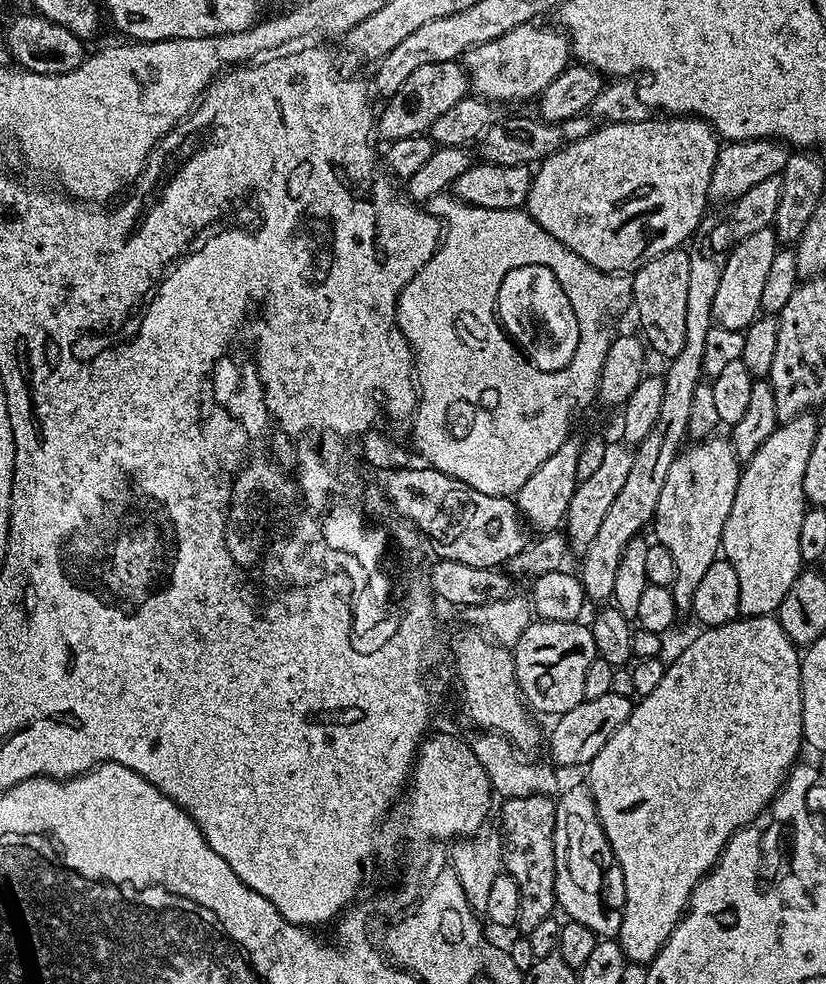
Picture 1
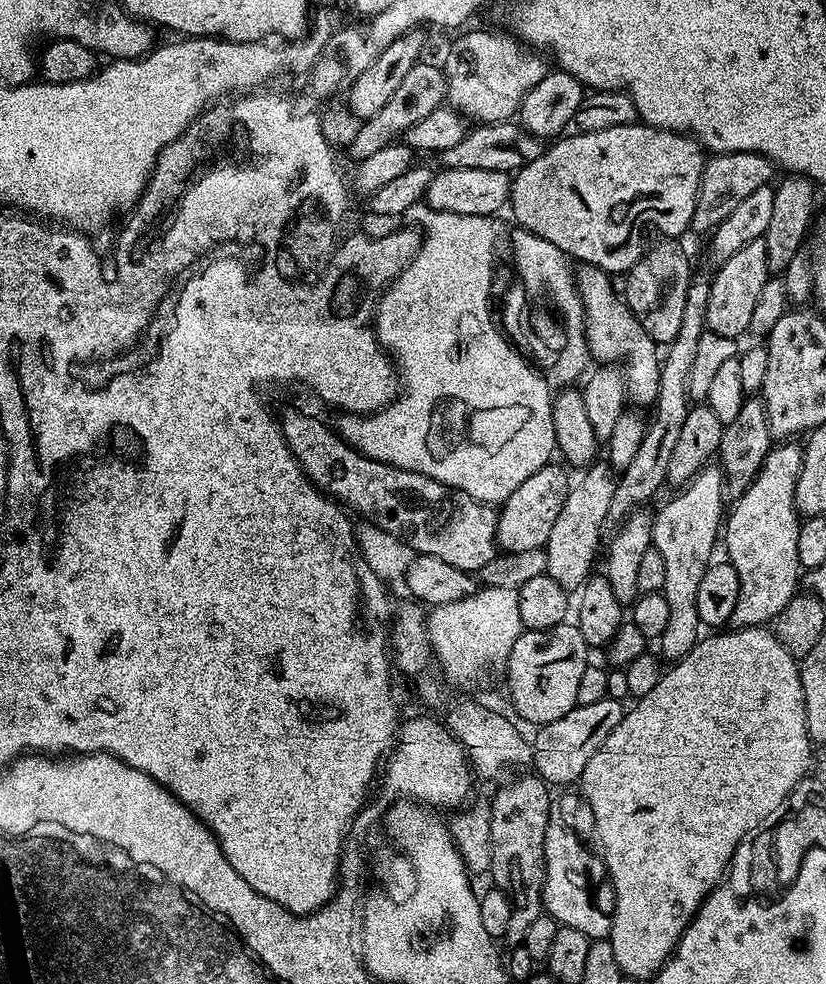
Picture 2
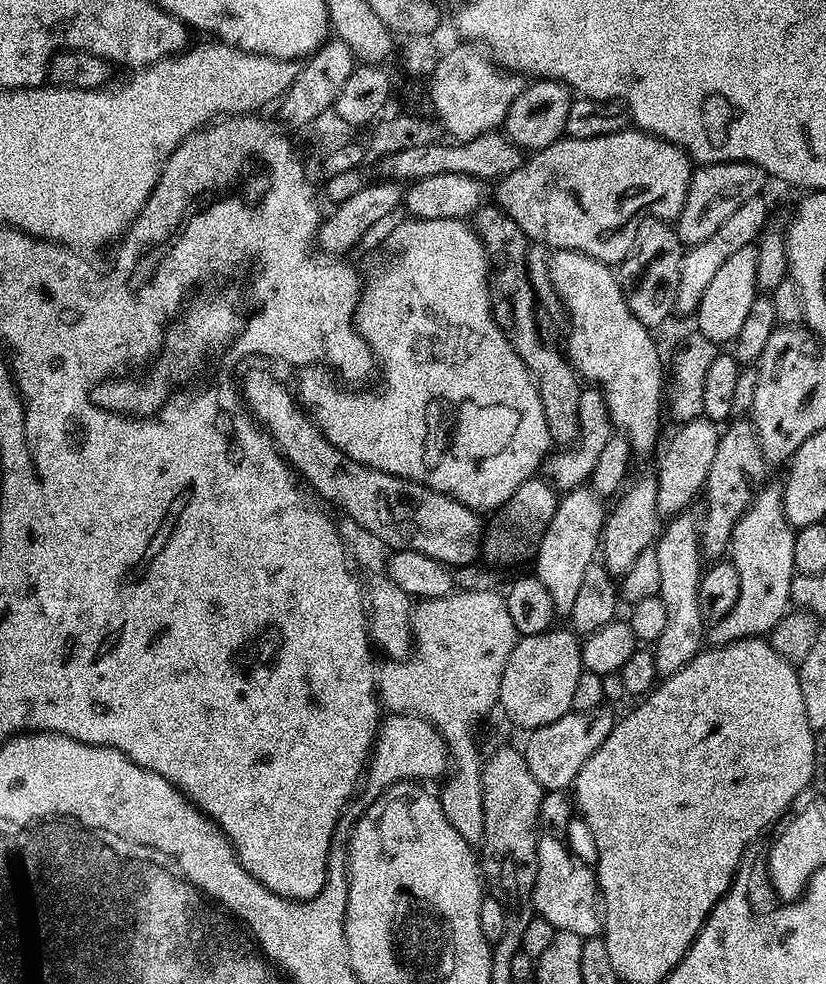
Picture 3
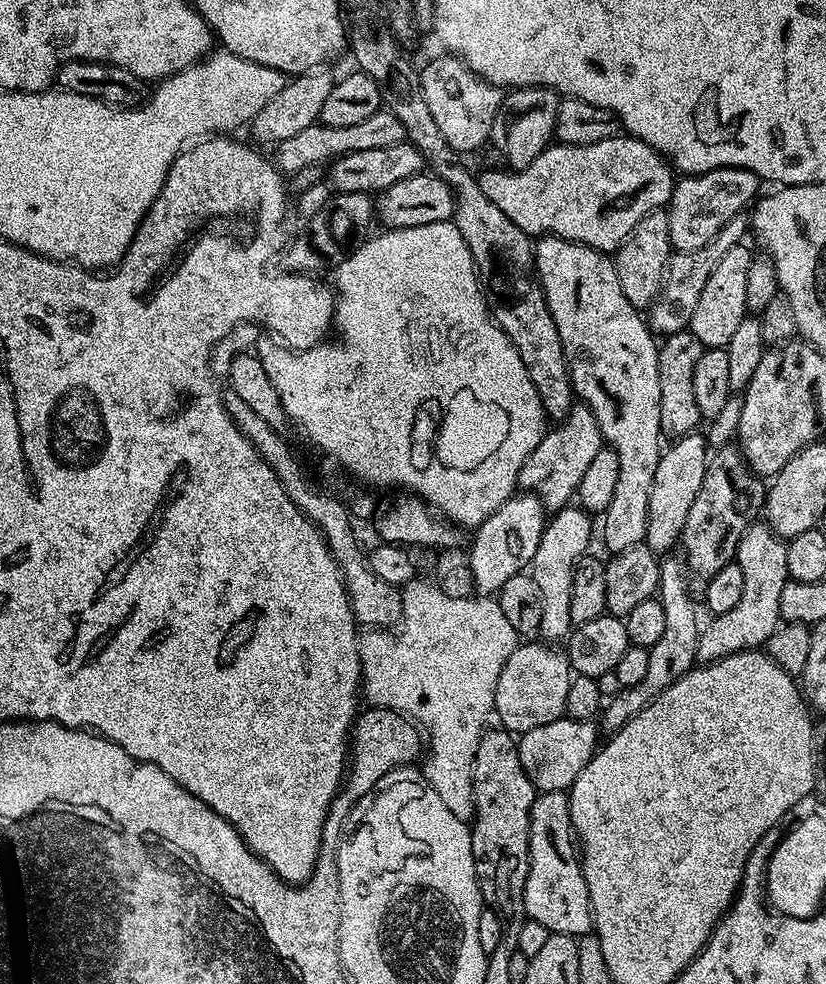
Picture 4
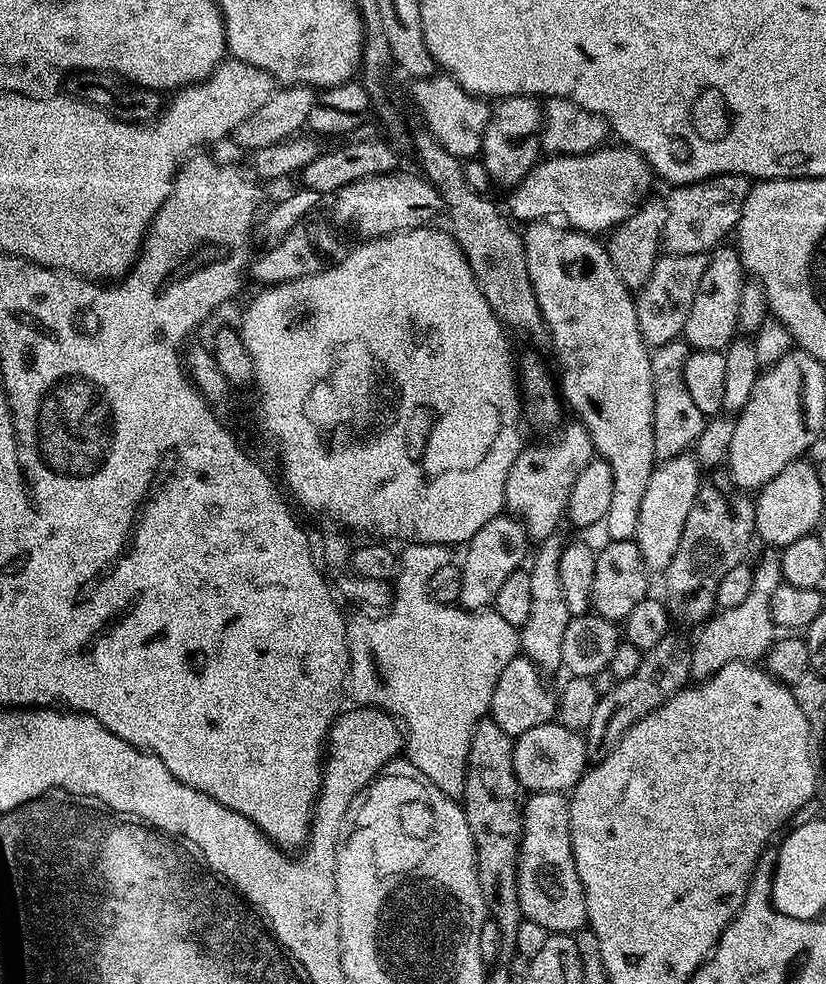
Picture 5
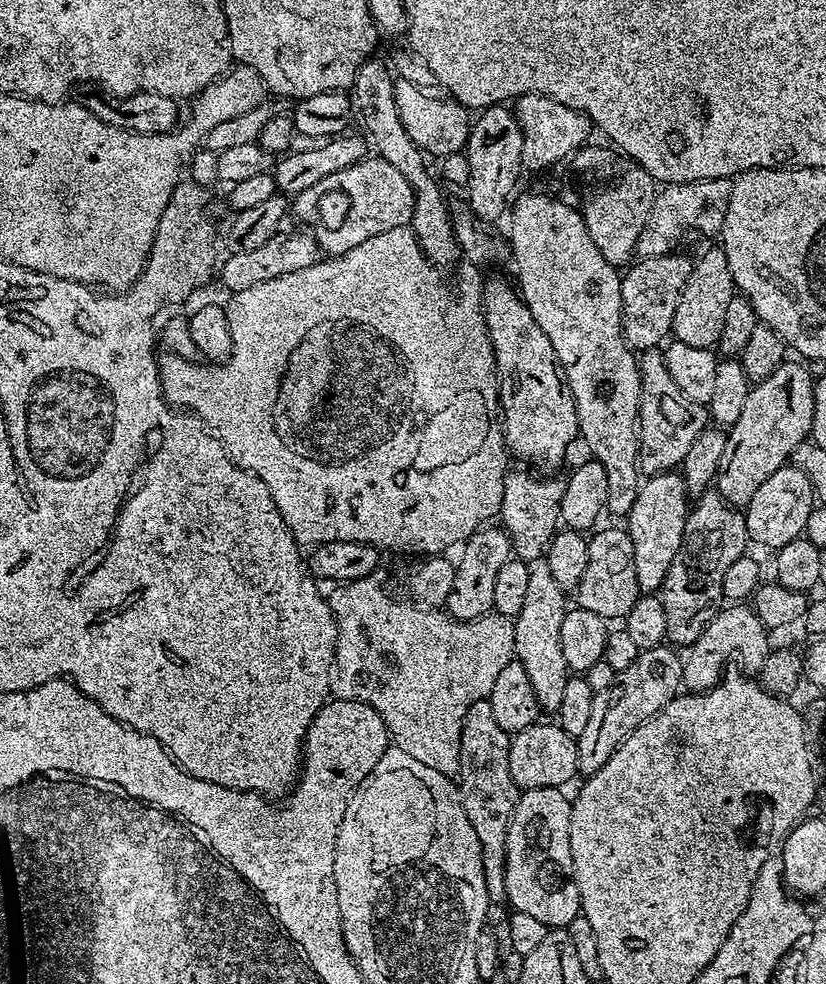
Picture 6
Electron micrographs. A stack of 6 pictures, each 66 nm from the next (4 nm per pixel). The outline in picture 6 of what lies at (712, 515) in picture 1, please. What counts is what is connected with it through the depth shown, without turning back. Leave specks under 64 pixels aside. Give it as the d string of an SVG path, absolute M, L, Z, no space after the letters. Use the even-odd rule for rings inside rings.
M661 646L640 652L629 668L619 672L610 690L596 693L586 730L582 730L576 740L579 771L584 772L585 777L602 770L627 736L634 734L638 726L654 718L674 697L681 695L684 660L671 651L675 652L671 647Z

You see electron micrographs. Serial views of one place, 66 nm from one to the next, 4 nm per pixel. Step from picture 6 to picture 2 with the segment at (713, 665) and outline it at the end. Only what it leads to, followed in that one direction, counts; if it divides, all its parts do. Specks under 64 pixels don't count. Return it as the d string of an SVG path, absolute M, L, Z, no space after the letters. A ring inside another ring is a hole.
M796 442L777 443L766 454L766 462L758 470L758 474L742 495L735 497L733 506L726 516L726 523L722 528L722 544L728 547L727 563L738 570L738 602L734 605L734 614L730 624L733 629L759 628L771 625L777 614L790 602L792 596L797 595L796 583L801 583L802 569L798 562L798 530L802 520L796 511L794 490L798 482L798 474L802 470L803 447Z

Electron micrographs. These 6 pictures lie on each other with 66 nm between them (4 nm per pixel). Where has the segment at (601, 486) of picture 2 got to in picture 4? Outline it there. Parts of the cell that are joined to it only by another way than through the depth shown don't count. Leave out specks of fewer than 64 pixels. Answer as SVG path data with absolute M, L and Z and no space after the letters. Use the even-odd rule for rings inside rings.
M567 506L557 511L544 527L542 539L528 567L541 600L541 614L546 612L570 612L573 592L573 571L580 557L588 551L592 536L589 513L578 506Z

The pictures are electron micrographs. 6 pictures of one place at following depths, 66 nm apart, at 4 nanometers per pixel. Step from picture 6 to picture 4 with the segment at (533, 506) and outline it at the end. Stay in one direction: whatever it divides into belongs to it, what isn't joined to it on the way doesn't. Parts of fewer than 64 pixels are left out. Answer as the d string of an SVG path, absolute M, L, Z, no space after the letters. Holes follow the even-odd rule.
M573 403L570 414L554 428L545 433L530 457L526 458L517 480L521 491L539 496L545 509L550 512L557 512L569 505L569 499L575 497L576 488L581 484L591 459L604 446L600 427L586 403Z

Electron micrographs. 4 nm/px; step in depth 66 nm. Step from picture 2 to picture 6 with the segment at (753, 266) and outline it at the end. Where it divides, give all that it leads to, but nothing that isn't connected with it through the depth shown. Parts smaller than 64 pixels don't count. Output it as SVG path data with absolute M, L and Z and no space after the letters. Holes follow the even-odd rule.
M723 247L712 248L699 261L695 261L692 277L688 279L682 302L672 323L672 336L686 342L686 346L715 349L720 343L720 336L726 326L726 310L730 307L733 296L737 295L736 283L730 274L730 262Z

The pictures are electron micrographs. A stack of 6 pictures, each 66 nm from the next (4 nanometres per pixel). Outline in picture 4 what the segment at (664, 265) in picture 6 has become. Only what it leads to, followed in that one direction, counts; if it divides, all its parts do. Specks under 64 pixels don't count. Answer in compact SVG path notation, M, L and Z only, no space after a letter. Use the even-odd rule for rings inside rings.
M741 214L730 218L718 234L706 245L696 252L673 251L666 269L664 277L664 287L661 288L656 301L652 303L650 309L650 327L653 333L669 336L675 332L685 331L691 325L694 318L694 306L698 306L698 298L702 298L702 290L706 287L706 278L714 274L714 266L718 266L718 261L725 256L726 250L730 246L738 246L750 232L750 220L747 215Z

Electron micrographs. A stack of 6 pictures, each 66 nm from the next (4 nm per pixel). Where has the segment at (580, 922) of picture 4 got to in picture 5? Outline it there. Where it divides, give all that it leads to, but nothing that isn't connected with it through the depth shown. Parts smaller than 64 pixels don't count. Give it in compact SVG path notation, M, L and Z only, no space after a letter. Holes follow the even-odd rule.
M561 792L541 793L544 795L544 802L525 802L521 816L523 830L548 830L548 906L523 906L522 915L527 920L538 922L550 934L574 934L585 927L587 912L581 879L578 878L577 867L574 866L572 843L569 838L569 812L564 812L569 799Z

